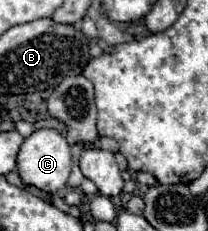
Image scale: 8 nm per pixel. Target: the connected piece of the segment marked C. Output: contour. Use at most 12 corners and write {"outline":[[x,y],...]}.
{"outline":[[35,129],[21,145],[25,185],[57,193],[73,167],[67,137]]}

